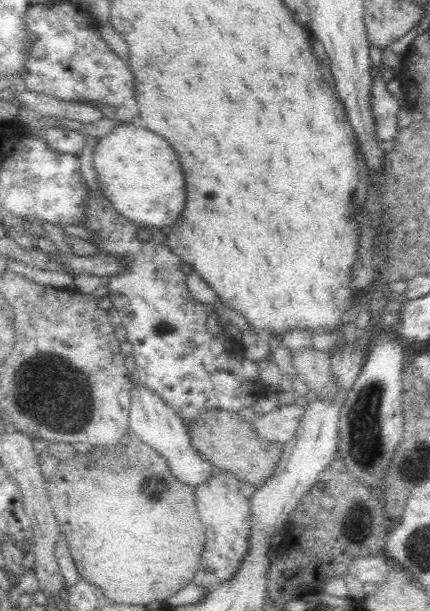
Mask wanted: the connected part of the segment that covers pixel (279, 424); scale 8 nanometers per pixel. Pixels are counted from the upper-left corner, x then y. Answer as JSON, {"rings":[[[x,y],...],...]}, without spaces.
{"rings":[[[303,404],[279,405],[270,413],[253,416],[252,427],[269,442],[285,444],[291,440],[299,428],[299,420],[303,416]]]}

